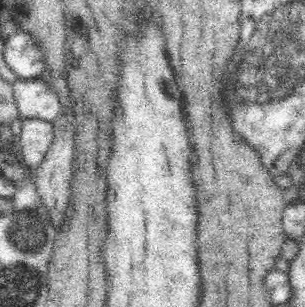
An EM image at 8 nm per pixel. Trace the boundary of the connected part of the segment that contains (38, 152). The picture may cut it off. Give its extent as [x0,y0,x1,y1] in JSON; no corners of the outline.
[17,118,53,170]

